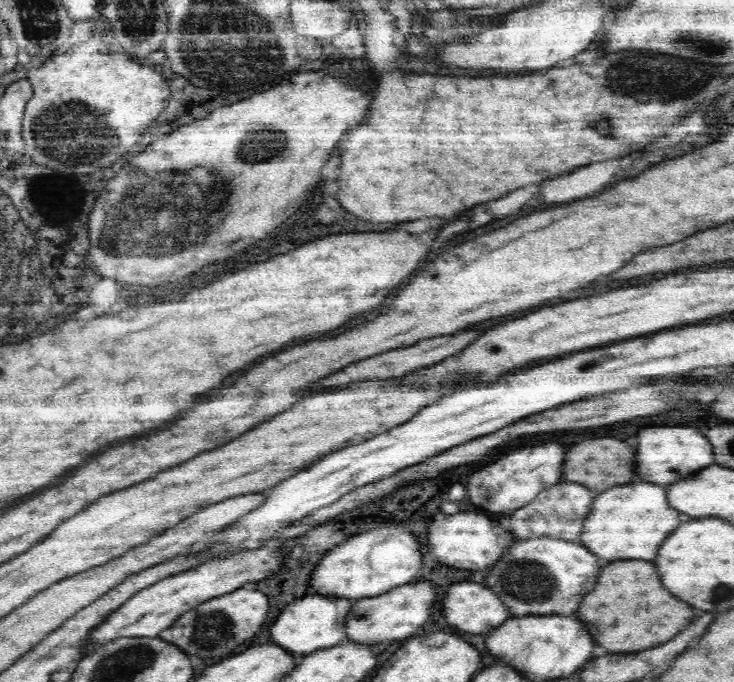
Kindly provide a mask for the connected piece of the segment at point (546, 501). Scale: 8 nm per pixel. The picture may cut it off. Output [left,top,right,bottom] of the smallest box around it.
[506,480,594,543]

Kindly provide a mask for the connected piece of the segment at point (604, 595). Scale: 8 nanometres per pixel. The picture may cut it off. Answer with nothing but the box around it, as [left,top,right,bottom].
[578,562,694,652]

